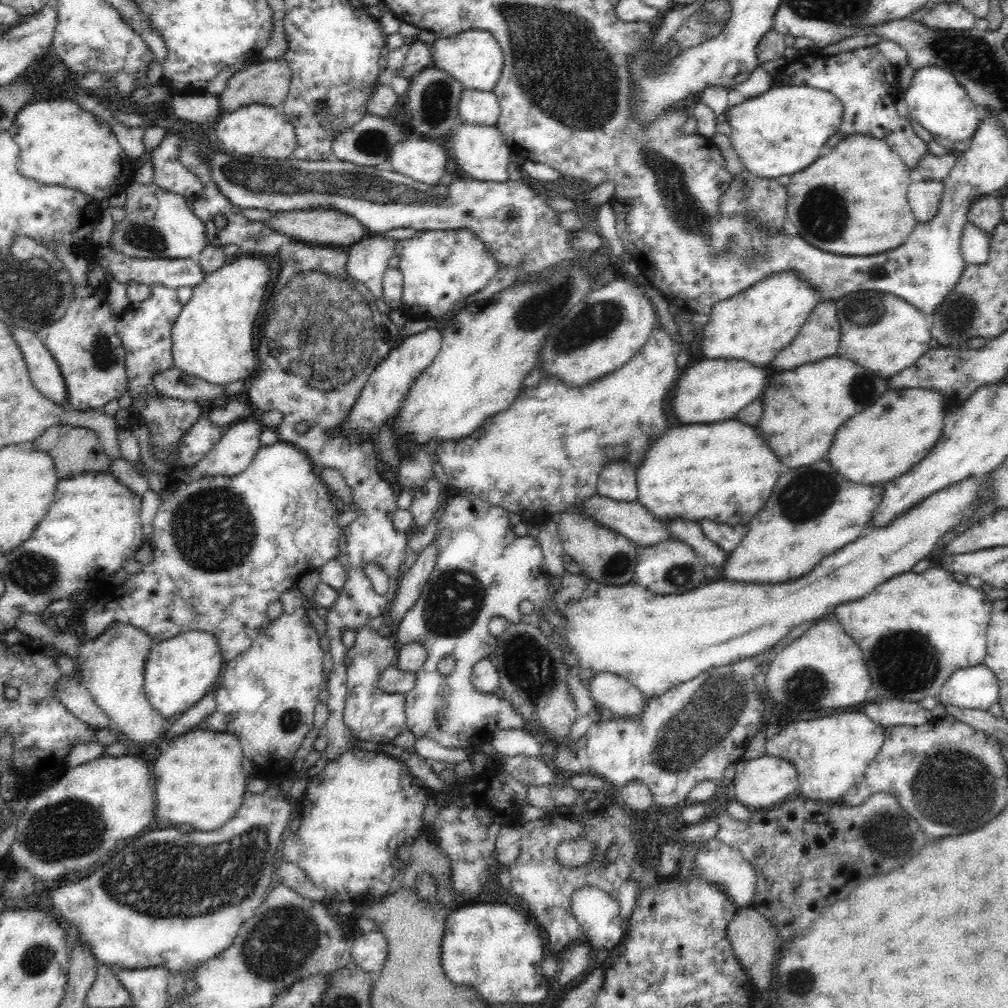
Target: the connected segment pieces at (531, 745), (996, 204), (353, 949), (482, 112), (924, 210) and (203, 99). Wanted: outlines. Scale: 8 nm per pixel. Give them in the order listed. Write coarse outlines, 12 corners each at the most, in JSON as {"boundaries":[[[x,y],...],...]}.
{"boundaries":[[[523,728],[495,730],[491,742],[504,756],[543,758],[540,743]],[[999,195],[977,196],[967,220],[990,236],[1003,222]],[[378,931],[350,942],[350,958],[368,974],[384,966],[387,943]],[[464,89],[458,103],[459,122],[497,124],[498,97]],[[916,180],[907,198],[917,222],[928,222],[943,198],[942,180]],[[205,89],[174,94],[178,118],[205,124],[222,112],[218,95]]]}

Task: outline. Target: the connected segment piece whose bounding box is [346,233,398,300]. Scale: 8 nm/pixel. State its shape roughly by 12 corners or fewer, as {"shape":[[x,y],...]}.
{"shape":[[376,233],[347,252],[347,274],[383,298],[397,242]]}

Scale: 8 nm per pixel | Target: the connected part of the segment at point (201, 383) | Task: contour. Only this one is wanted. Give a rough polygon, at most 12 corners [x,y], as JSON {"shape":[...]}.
{"shape":[[174,367],[152,374],[160,395],[195,402],[221,399],[224,385],[210,384]]}

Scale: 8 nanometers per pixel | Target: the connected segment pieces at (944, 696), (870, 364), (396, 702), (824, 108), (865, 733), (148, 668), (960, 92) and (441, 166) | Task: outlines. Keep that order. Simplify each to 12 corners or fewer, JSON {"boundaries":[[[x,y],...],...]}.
{"boundaries":[[[983,664],[955,670],[941,704],[988,710],[999,682]],[[893,294],[835,302],[838,356],[882,378],[932,349],[932,318]],[[354,630],[344,654],[343,721],[359,740],[407,730],[407,695],[382,691],[393,633]],[[780,85],[728,106],[760,178],[804,170],[842,122],[825,90]],[[864,712],[806,716],[765,754],[796,769],[798,795],[834,802],[880,752]],[[212,633],[155,640],[146,699],[165,719],[218,684]],[[942,66],[914,70],[903,95],[931,134],[969,140],[977,105]],[[416,135],[393,146],[396,172],[428,186],[447,172],[441,141]]]}

